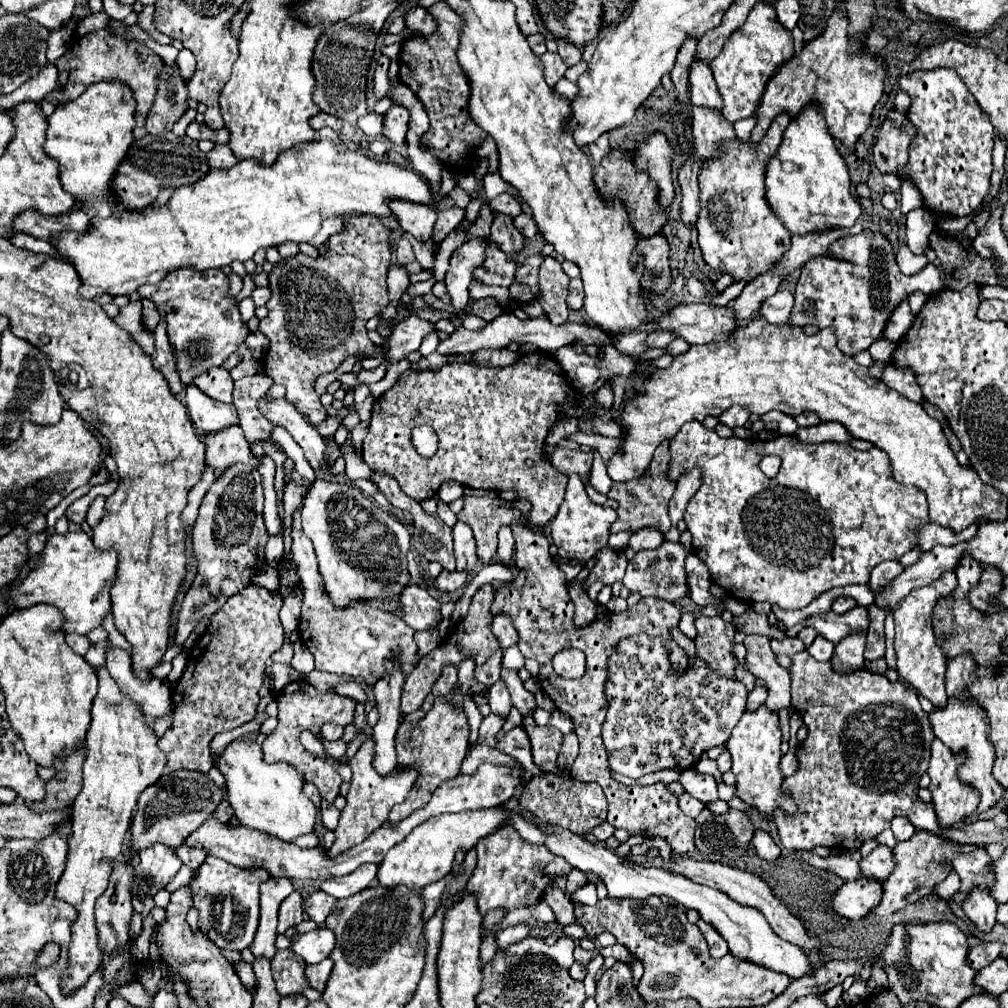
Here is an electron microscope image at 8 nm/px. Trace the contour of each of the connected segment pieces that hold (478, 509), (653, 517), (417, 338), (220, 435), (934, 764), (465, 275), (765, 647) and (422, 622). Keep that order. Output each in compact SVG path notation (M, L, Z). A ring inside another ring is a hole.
M464 497L464 509L458 513L458 521L468 523L474 531L482 565L490 563L496 555L498 529L502 525L512 525L520 517L520 509L500 497Z
M668 441L666 445L658 447L656 457L652 459L650 467L646 469L646 473L638 479L626 481L626 483L614 483L608 497L616 499L620 503L620 507L616 509L618 519L612 525L612 533L618 531L638 531L644 527L652 527L652 529L660 529L662 533L666 533L670 529L670 517L668 517L668 501L676 489L676 483L672 483L668 479L668 463L670 463L670 451L668 451Z
M408 315L408 319L404 319L402 323L398 323L390 335L388 341L384 341L382 337L372 337L374 341L380 341L388 347L388 361L390 363L398 363L406 353L412 353L420 347L422 339L436 331L436 327L430 323L430 321L424 321L424 319L418 319L414 315Z
M228 427L224 431L208 433L206 439L206 463L214 469L226 471L236 463L244 463L252 469L258 469L258 461L248 449L248 441L240 427Z
M936 741L932 743L932 757L930 757L930 767L928 767L928 775L930 775L930 793L932 793L932 805L934 805L934 811L938 815L938 823L940 827L944 829L950 829L952 825L956 825L958 821L966 819L968 815L972 815L980 803L980 797L978 793L972 789L972 787L966 787L958 781L958 775L956 775L956 769L960 765L960 755L954 757L952 751L948 751L948 747L944 747L944 743Z
M472 239L472 241L462 243L450 259L450 269L446 273L444 283L446 283L446 291L450 295L454 313L460 313L470 303L468 285L472 281L472 271L478 269L484 261L486 247L488 247L488 241Z
M746 635L746 663L748 671L768 683L768 699L766 707L770 711L780 713L790 707L790 677L784 667L776 663L776 655L770 649L770 637L762 635Z
M408 585L400 593L400 611L398 617L406 621L416 631L428 631L438 627L440 615L440 601L430 597L430 593L418 585Z

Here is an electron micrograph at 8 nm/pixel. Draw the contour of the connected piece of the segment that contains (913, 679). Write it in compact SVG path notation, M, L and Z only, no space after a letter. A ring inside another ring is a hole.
M944 573L940 579L936 579L932 585L926 585L922 589L912 589L900 605L892 611L894 625L896 625L896 637L894 637L894 651L896 651L896 669L900 677L910 683L920 695L924 695L934 707L944 707L948 697L944 691L944 671L946 671L946 657L936 645L936 635L932 629L932 611L940 597L946 597L950 591L956 589L956 575Z

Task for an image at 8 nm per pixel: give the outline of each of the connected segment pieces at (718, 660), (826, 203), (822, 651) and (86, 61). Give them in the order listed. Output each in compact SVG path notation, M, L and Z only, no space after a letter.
M702 615L696 619L696 629L696 655L720 675L734 679L734 671L738 665L732 655L732 637L736 633L734 625L726 623L722 617Z
M808 105L790 121L778 153L766 167L766 195L772 211L792 235L808 235L838 227L854 227L862 209L850 195L850 175L836 151L822 111Z
M816 637L814 643L808 647L808 653L816 659L816 661L830 661L834 655L834 643L830 643L824 637Z
M100 29L76 39L66 49L66 53L56 61L56 67L58 67L58 83L62 91L58 91L56 87L50 95L44 97L44 101L50 101L52 105L60 105L74 101L88 85L96 81L124 81L136 99L136 117L134 117L136 125L144 127L146 113L150 111L156 97L158 73L162 71L162 59L158 55L154 57L152 49L148 49L146 45L140 47L136 43L126 45L124 39L108 35L106 29Z

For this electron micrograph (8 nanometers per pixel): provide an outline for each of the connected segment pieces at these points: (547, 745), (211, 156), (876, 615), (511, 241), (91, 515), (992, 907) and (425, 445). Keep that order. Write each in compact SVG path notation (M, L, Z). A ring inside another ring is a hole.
M524 715L522 720L524 731L528 731L530 743L532 743L532 755L534 755L534 763L542 769L542 771L552 771L560 777L566 777L568 771L560 771L556 767L556 759L558 759L558 751L562 745L562 733L550 725L540 727L534 723L532 715Z
M214 145L214 149L208 153L208 163L214 169L226 169L238 163L236 155L230 151L228 145Z
M870 605L868 613L872 619L872 627L868 627L864 657L868 661L874 661L874 659L884 657L884 647L886 647L884 645L884 619L886 619L886 613L876 605Z
M494 211L494 223L492 223L490 241L498 241L500 249L502 249L506 255L510 255L510 257L516 257L518 251L520 251L522 245L524 245L524 237L522 237L522 233L514 227L512 217L510 217L510 215L504 215L504 213L496 213L496 211Z
M96 497L92 503L90 503L90 507L88 507L88 513L86 513L86 521L92 521L92 525L96 525L96 523L100 523L100 519L102 519L102 515L104 515L104 497Z
M974 887L962 903L966 917L982 933L990 933L992 927L996 925L996 907L998 907L998 903L982 887Z
M418 425L412 431L412 445L423 457L432 457L436 453L436 449L438 449L436 431L432 431L432 427L428 427L428 425Z

